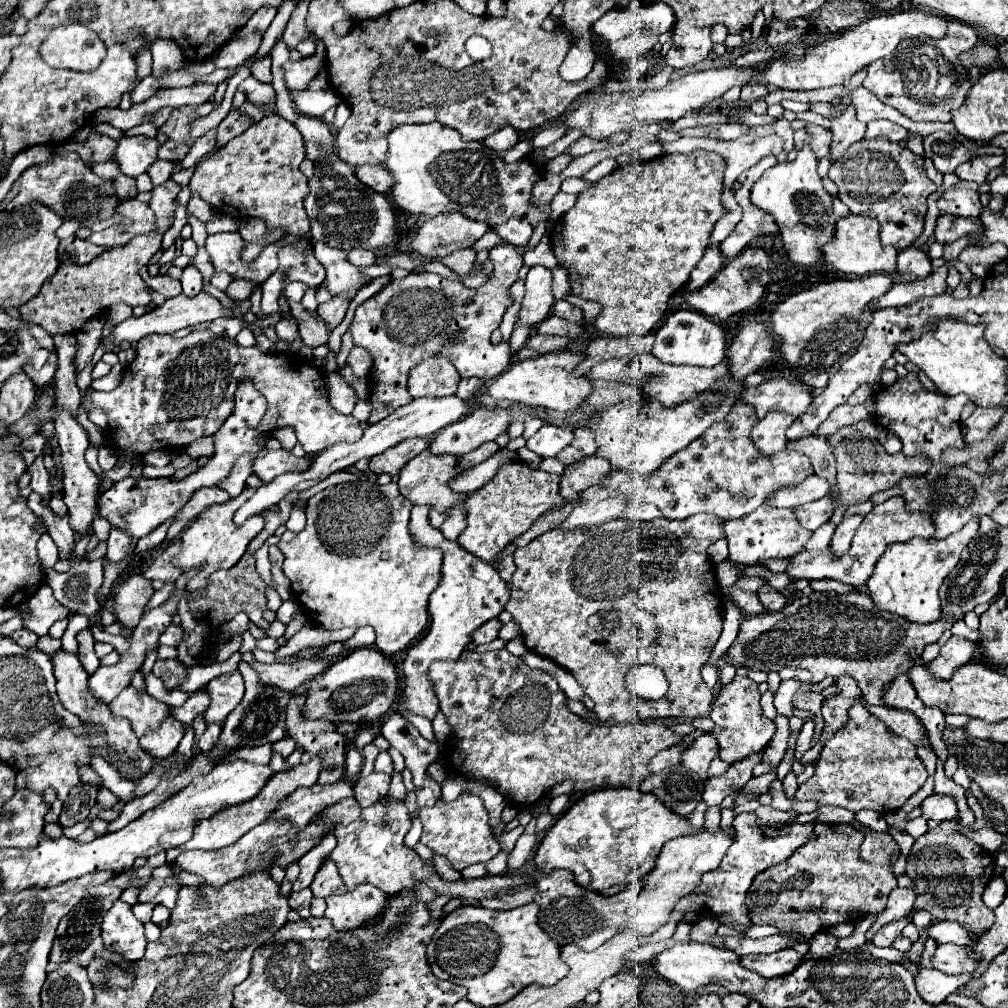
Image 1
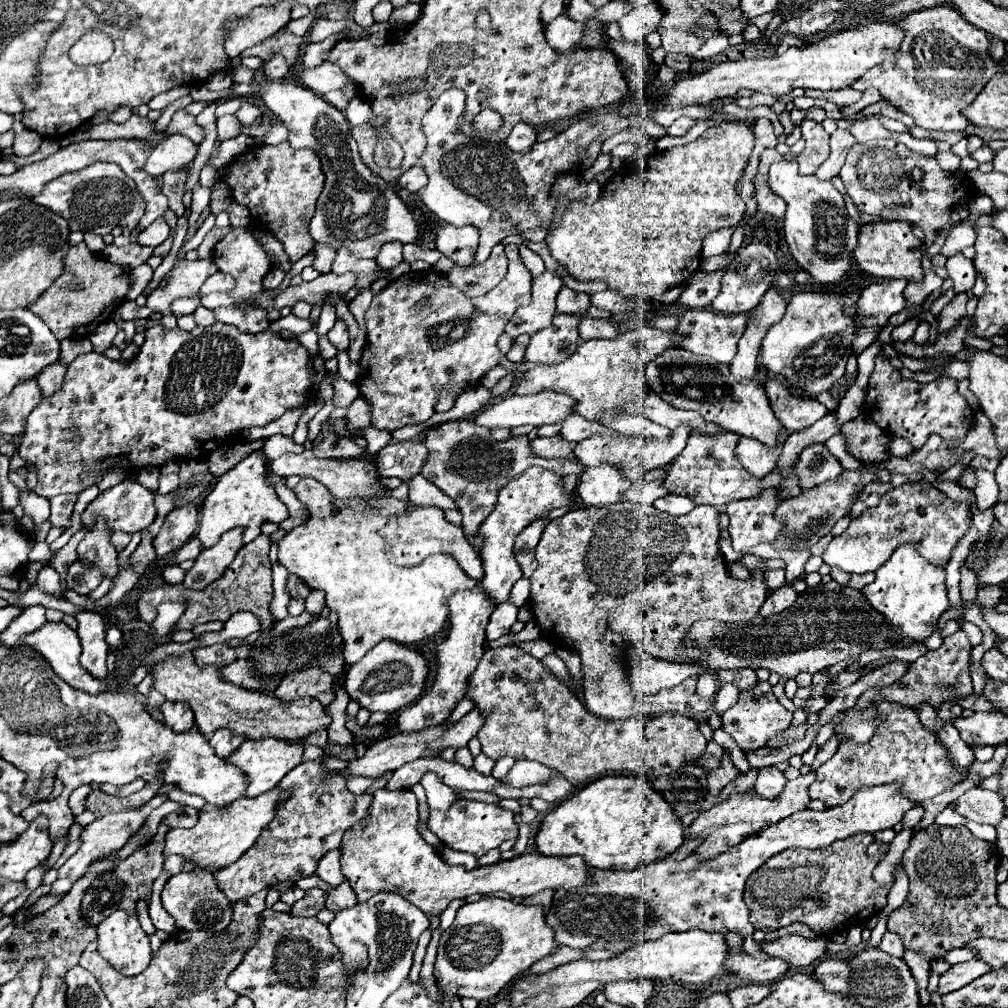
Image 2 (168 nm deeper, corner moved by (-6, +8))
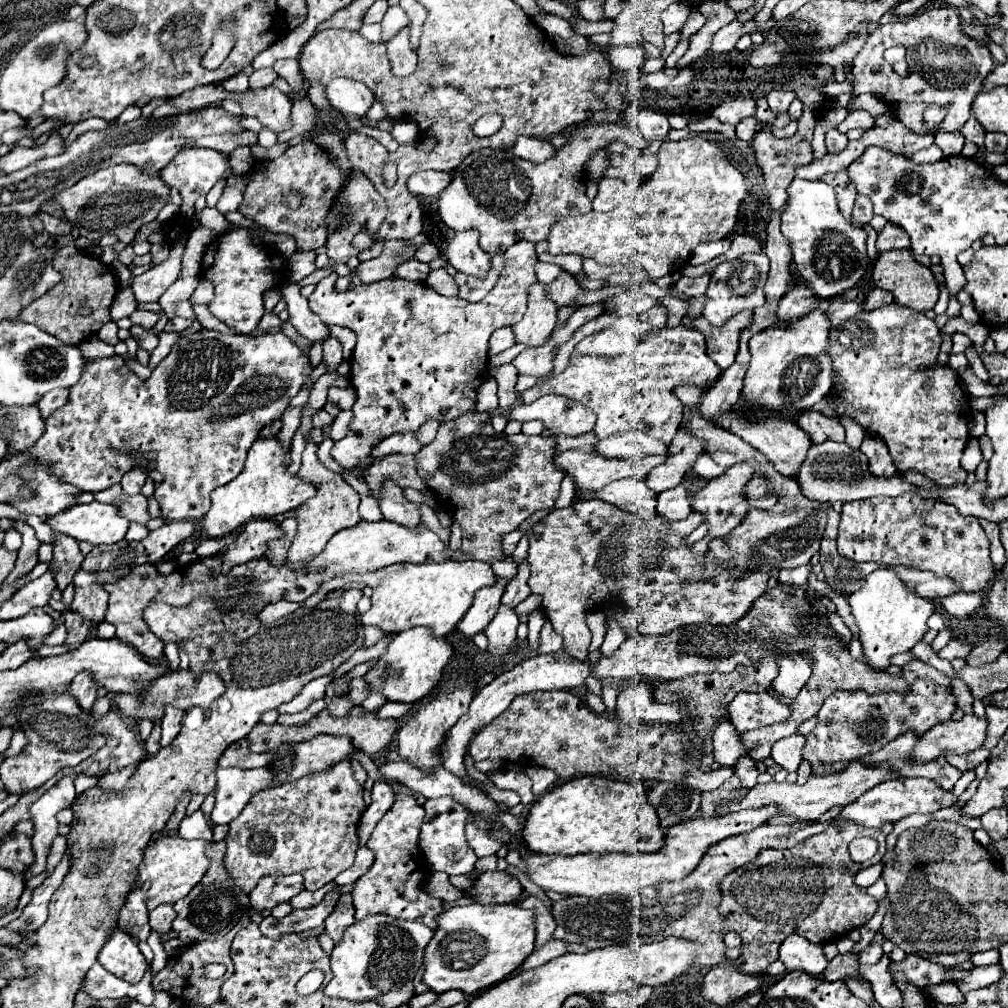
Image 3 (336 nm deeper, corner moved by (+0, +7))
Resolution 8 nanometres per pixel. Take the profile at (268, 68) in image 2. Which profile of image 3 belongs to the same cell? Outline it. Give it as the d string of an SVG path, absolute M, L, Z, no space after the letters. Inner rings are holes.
M259 69L249 77L249 85L251 89L261 89L261 87L269 87L275 79L277 79L277 73L273 69Z

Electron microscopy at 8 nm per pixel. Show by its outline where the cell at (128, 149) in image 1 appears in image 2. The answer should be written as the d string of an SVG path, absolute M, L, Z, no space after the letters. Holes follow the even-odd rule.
M169 134L163 140L155 142L151 148L151 156L147 156L147 174L159 176L167 170L185 168L193 162L197 154L197 146L183 134Z

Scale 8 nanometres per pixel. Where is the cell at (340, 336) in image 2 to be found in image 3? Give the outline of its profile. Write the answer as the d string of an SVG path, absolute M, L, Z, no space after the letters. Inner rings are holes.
M329 337L323 343L323 363L325 363L325 371L327 373L333 373L339 367L341 361L343 361L343 357L341 357L341 343L339 343L339 339Z

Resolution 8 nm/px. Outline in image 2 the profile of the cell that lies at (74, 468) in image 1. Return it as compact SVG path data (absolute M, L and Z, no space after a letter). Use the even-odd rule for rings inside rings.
M97 518L91 528L85 528L85 538L81 540L77 552L83 560L91 560L103 570L103 576L117 576L117 550L111 544L111 530L103 518Z

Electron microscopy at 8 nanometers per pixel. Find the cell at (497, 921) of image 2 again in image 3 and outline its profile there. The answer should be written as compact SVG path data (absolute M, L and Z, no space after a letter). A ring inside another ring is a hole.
M471 903L453 907L437 915L435 935L425 949L425 973L421 979L435 993L459 989L465 995L475 995L517 971L533 949L535 923L531 911L521 909L519 905Z

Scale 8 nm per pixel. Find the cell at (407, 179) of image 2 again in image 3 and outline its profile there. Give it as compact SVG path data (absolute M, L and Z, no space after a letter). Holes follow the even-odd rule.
M421 171L409 179L409 191L413 195L439 195L449 181L451 173L447 171Z

